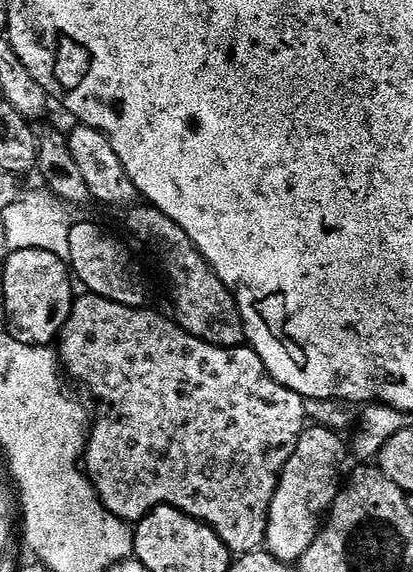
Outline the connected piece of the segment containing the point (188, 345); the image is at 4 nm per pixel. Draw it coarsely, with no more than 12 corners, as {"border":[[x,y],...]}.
{"border":[[84,291],[105,509],[261,548],[305,398],[247,343]]}

